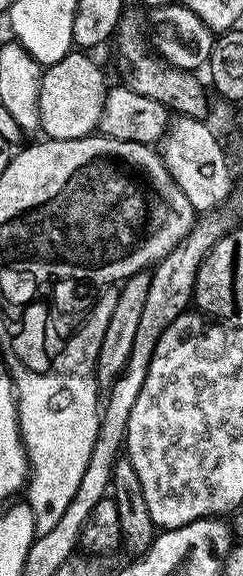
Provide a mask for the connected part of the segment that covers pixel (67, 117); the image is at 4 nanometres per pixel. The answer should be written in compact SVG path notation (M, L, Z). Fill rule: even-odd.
M71 51L42 72L39 83L39 129L50 141L90 136L100 126L107 92L105 73L85 51Z

